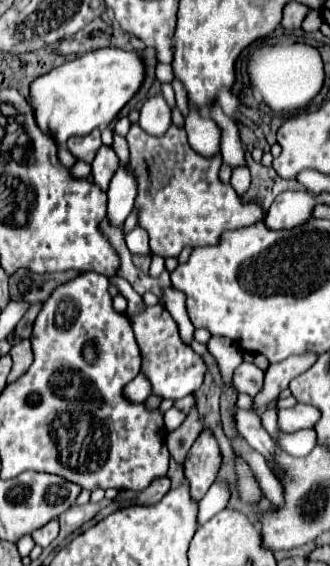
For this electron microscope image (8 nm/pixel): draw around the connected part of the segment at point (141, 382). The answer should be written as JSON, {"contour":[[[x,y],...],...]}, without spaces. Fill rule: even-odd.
{"contour":[[[139,372],[137,378],[125,386],[125,396],[129,396],[129,400],[137,400],[137,402],[145,402],[151,396],[151,382],[147,380],[147,376],[143,372]]]}

